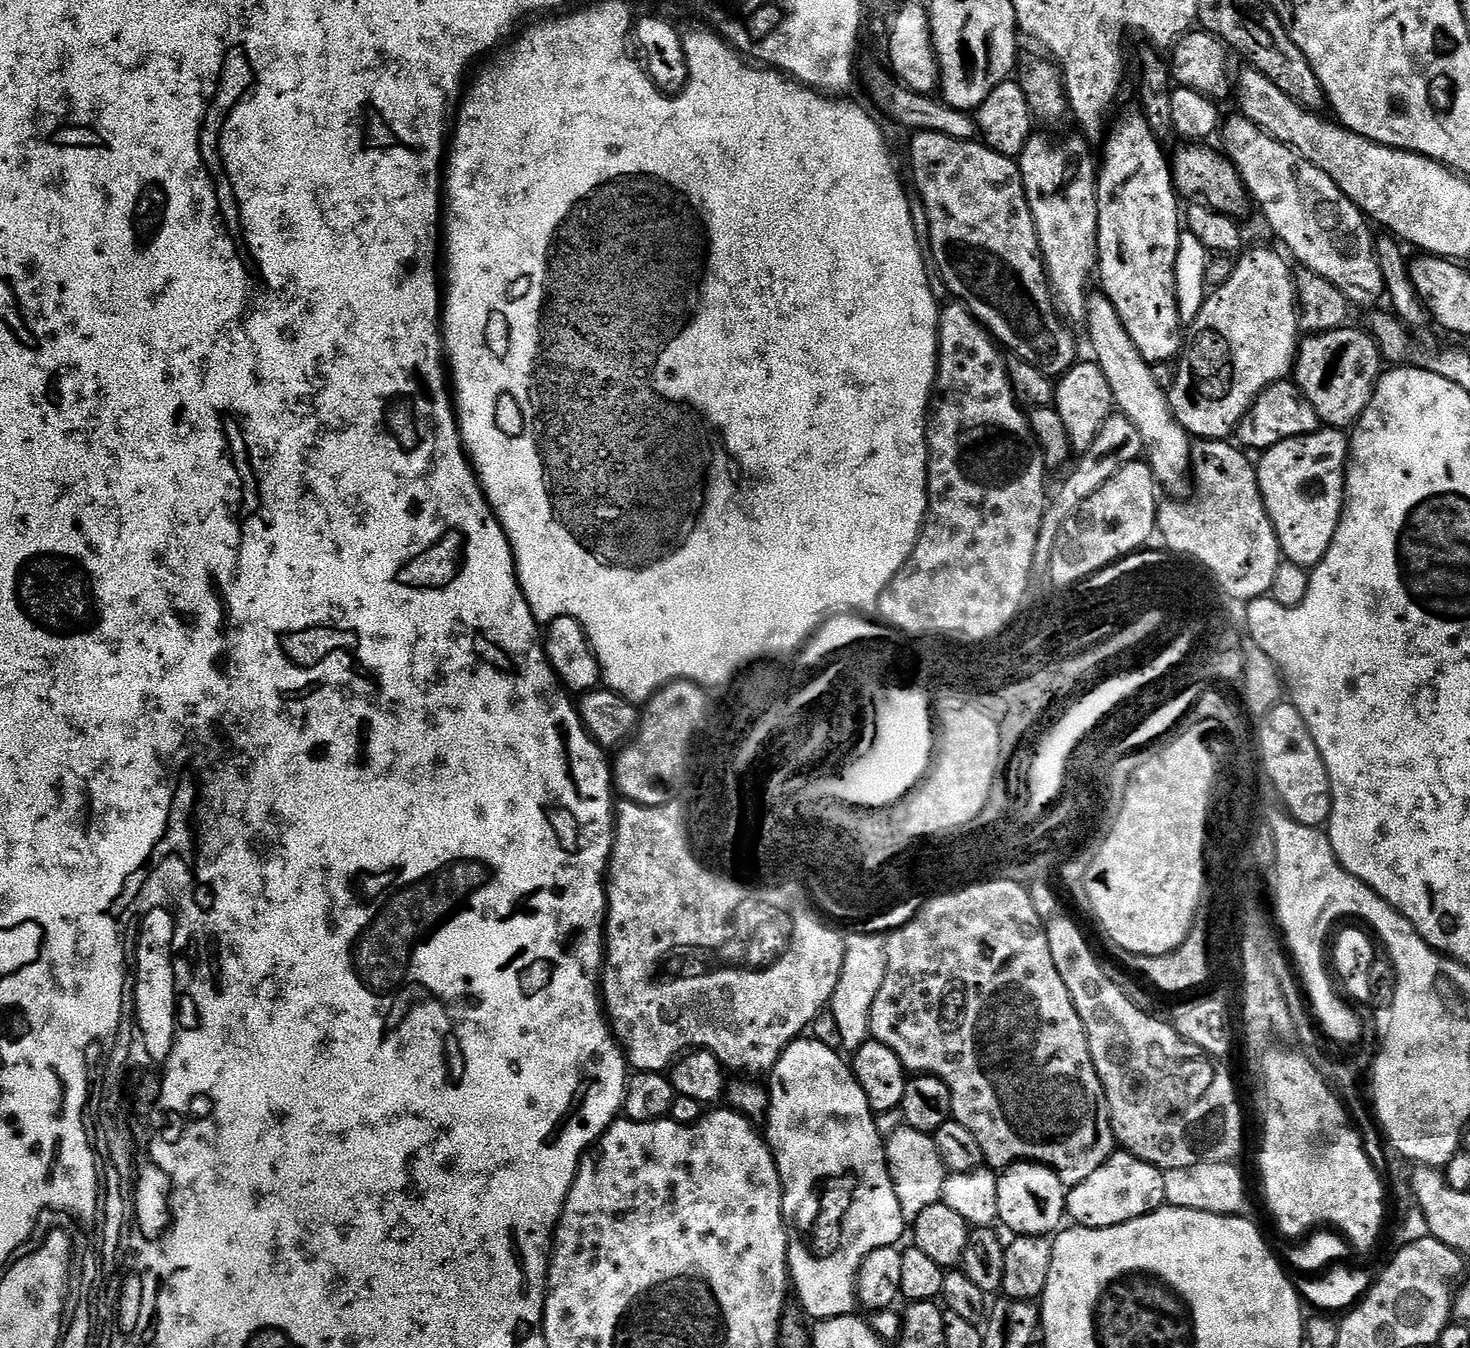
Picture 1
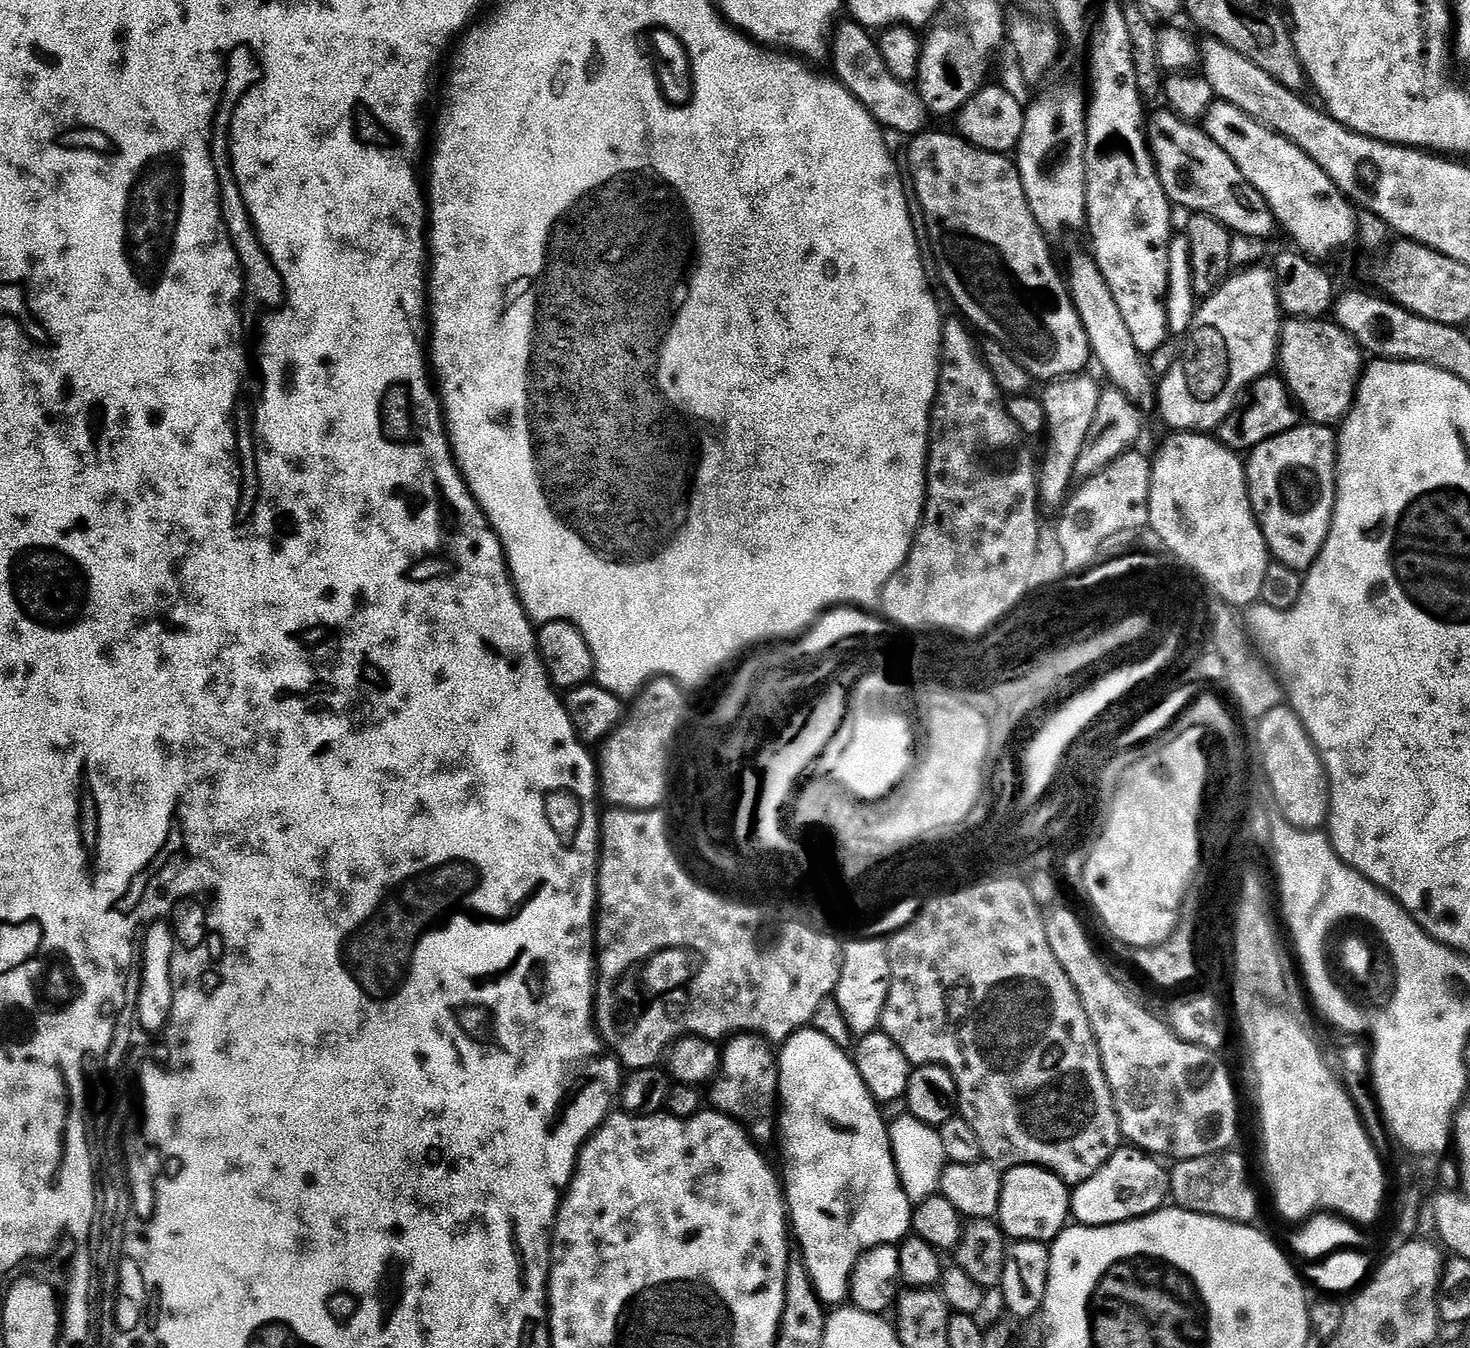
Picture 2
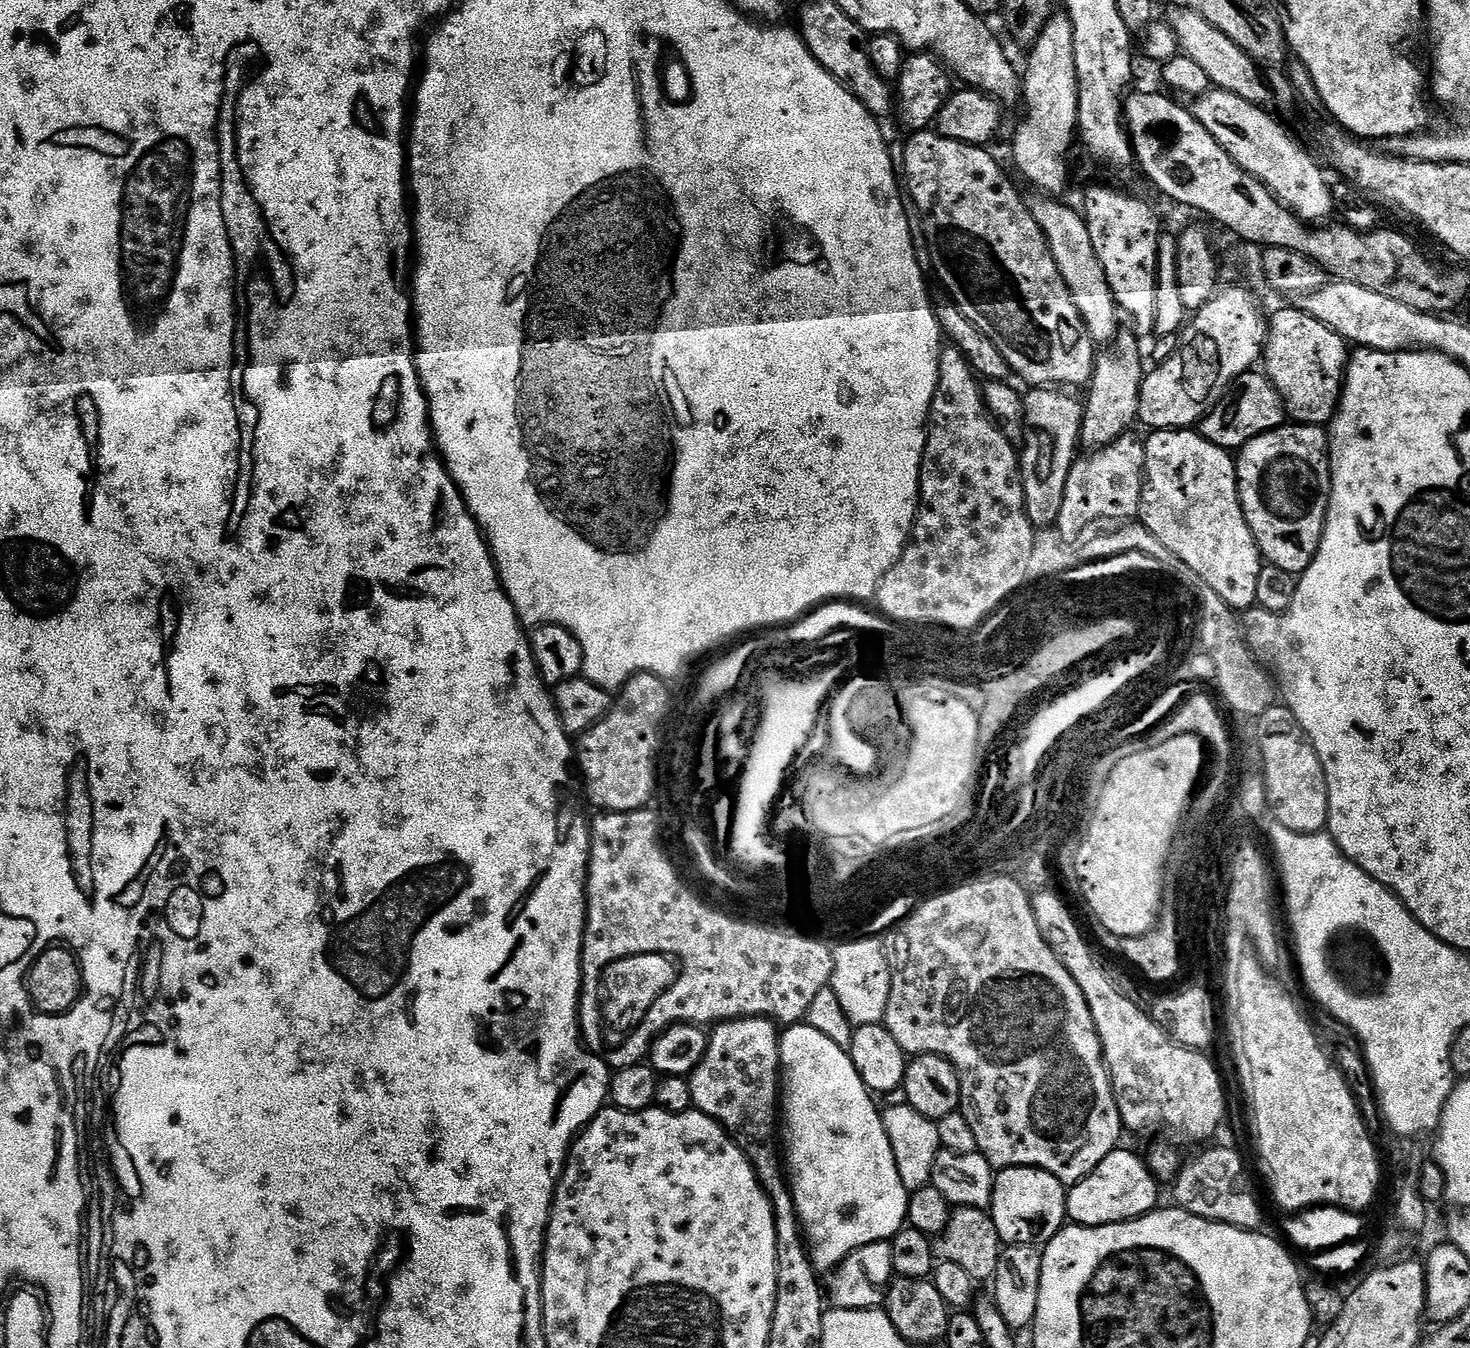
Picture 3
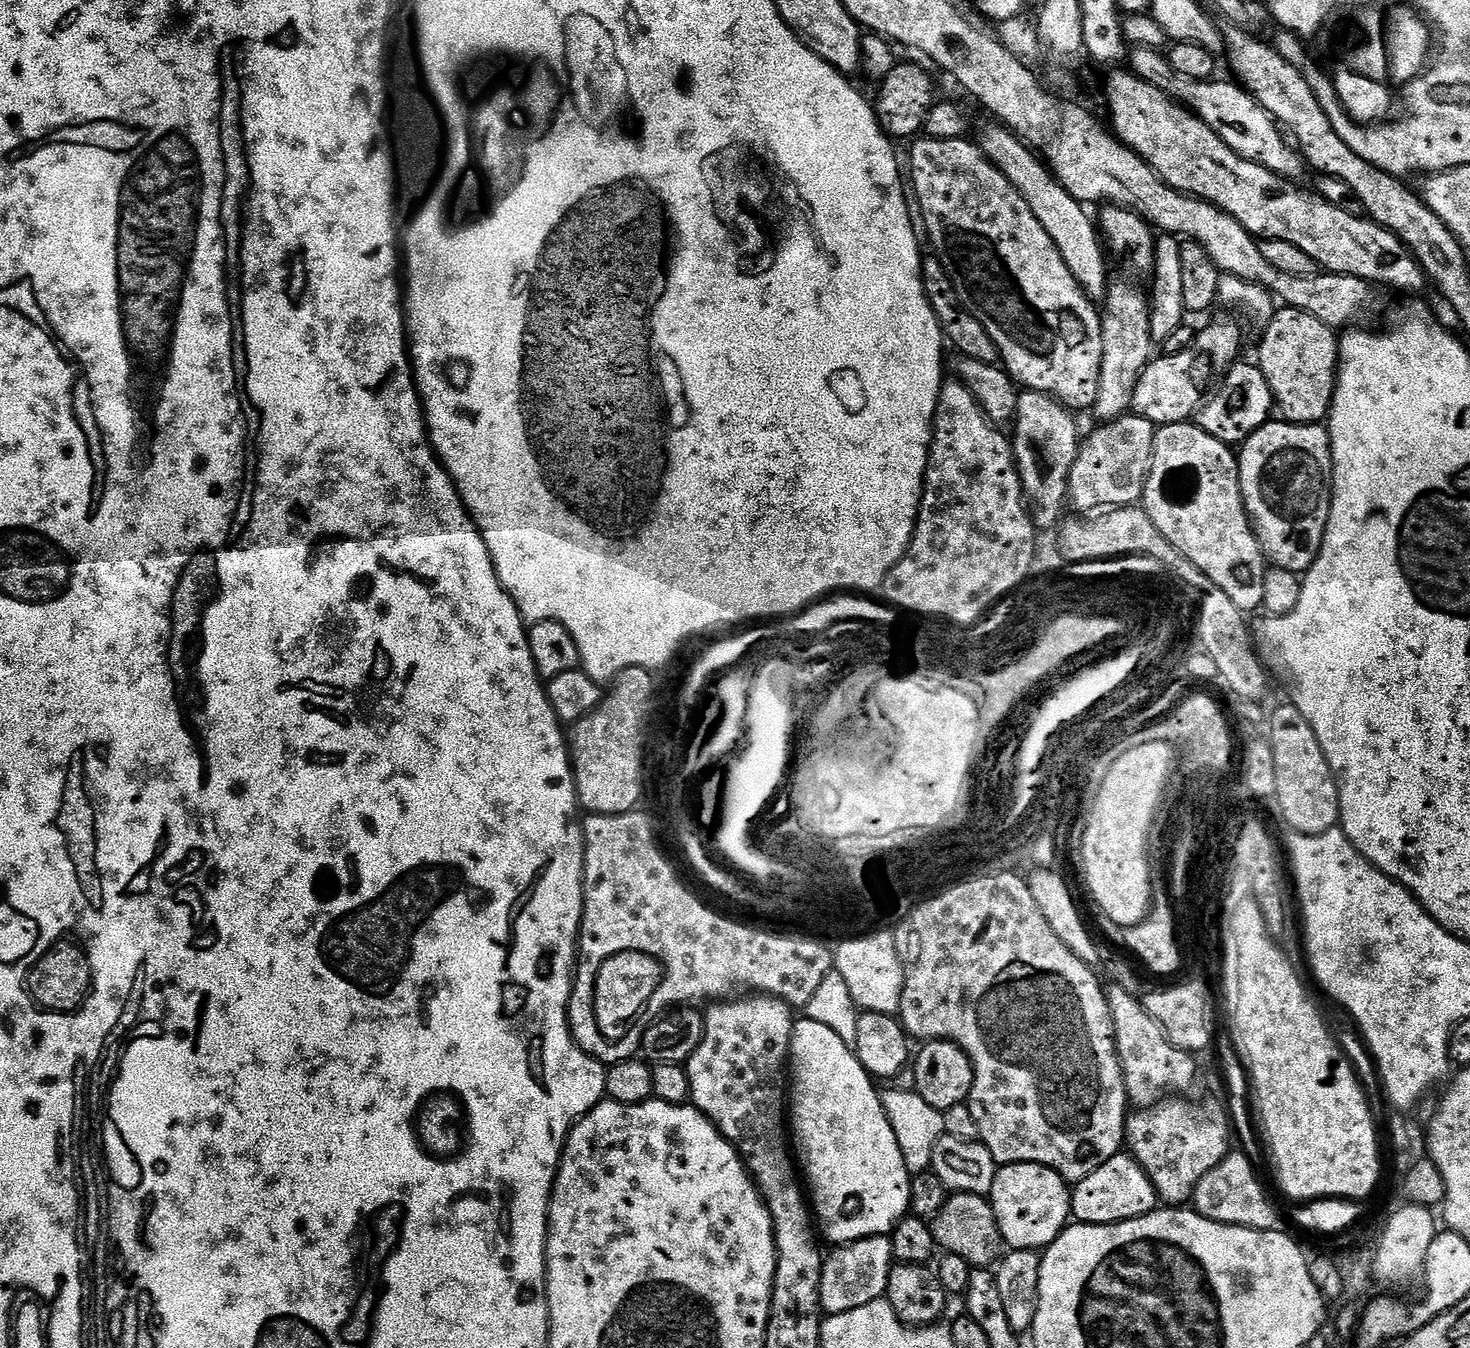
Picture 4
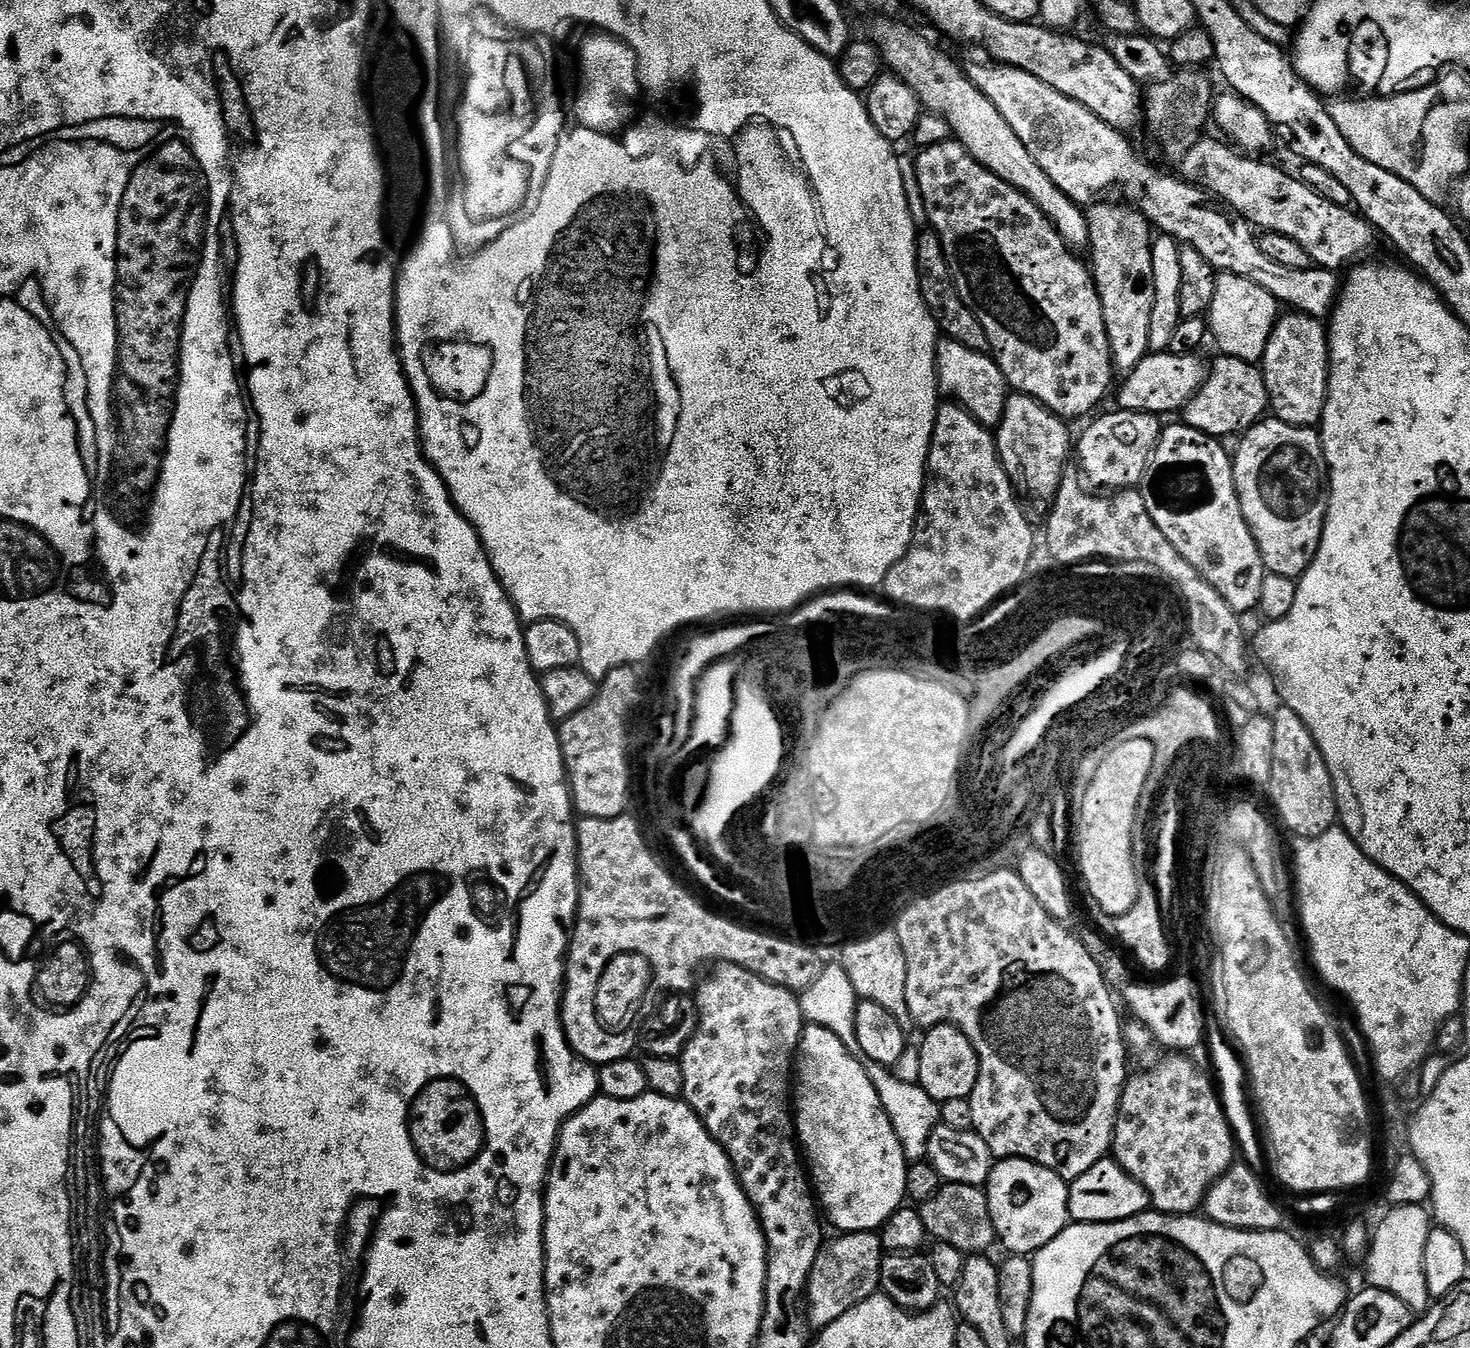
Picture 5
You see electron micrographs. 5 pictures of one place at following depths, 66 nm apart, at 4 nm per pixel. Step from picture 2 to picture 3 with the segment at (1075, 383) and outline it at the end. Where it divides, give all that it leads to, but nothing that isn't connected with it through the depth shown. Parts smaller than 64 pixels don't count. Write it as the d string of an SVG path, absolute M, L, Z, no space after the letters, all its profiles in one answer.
M1032 386L1027 391L1023 393L1024 429L1022 437L1024 436L1024 448L1022 444L1018 452L1020 481L1024 487L1024 505L1033 528L1055 528L1058 522L1058 514L1062 514L1062 498L1066 494L1066 478L1078 456L1076 448L1078 449L1080 444L1080 427L1084 417L1084 404L1081 401L1076 401L1068 393L1071 391L1061 390L1056 386Z

